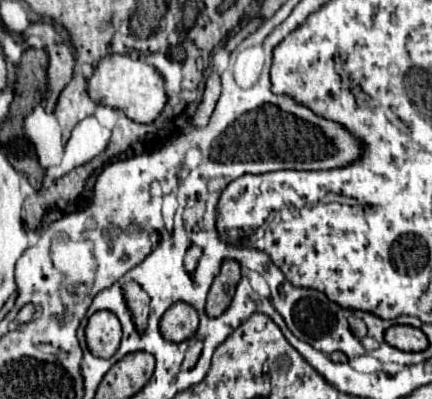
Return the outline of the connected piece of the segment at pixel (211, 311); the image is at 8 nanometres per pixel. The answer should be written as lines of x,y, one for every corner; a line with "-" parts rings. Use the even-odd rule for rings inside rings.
226,260
220,268
220,274
214,278
214,284
212,284
210,294
208,294
206,314
210,318
218,318
228,310
240,278
242,278
240,264
236,260

